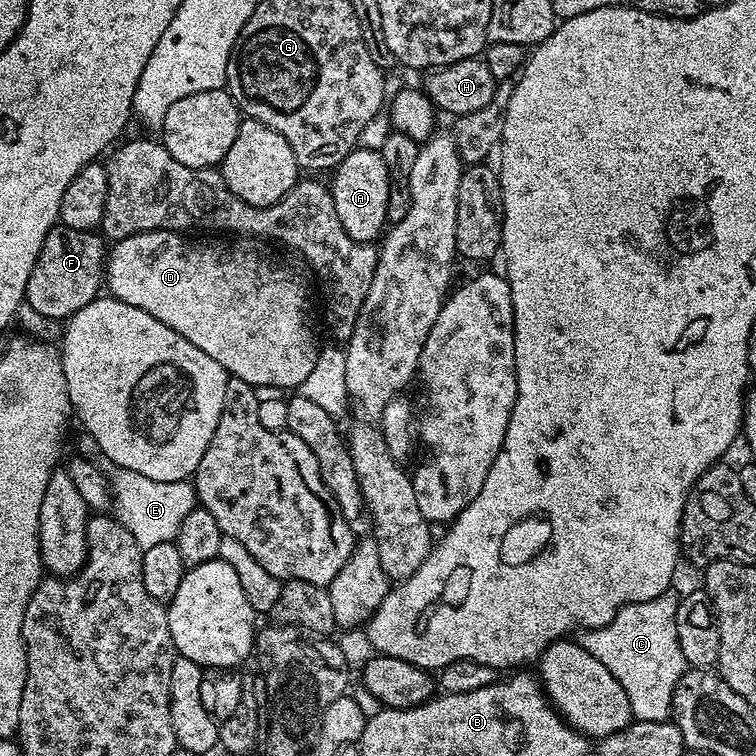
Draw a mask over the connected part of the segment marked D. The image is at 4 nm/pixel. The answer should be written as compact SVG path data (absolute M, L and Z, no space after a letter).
M150 230L149 232L139 232L130 238L122 238L111 245L110 251L106 256L106 288L117 300L126 302L130 306L138 306L138 310L146 310L158 322L170 326L186 342L194 342L198 350L206 350L218 366L222 366L228 372L229 376L237 376L253 386L259 386L261 389L272 388L268 390L280 390L276 388L292 388L288 390L299 389L302 382L310 375L310 370L314 370L314 362L318 358L320 348L316 344L316 332L308 328L312 324L312 292L308 289L309 277L306 275L303 267L295 268L288 260L279 260L272 252L267 252L255 239L252 238L224 238L220 248L195 248L192 244L187 244L185 237L178 232L170 230Z

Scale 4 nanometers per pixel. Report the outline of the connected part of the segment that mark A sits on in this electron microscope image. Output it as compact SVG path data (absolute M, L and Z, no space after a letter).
M357 146L342 163L336 165L331 176L334 210L346 234L350 234L350 238L359 244L379 241L388 224L386 202L390 202L390 174L386 174L386 162L382 162L382 154L374 148Z

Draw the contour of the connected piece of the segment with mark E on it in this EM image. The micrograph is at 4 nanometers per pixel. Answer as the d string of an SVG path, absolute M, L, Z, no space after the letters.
M113 467L111 471L107 473L108 486L112 490L110 508L114 519L134 534L134 542L146 549L158 546L158 542L175 541L186 516L198 507L195 487L188 480L154 482L154 478L142 478L142 474L134 474L134 470L125 468Z

